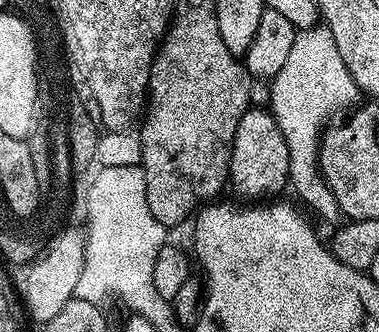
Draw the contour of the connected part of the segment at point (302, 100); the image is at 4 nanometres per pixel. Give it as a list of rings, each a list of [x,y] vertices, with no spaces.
[[[318,23],[310,29],[296,30],[284,66],[271,78],[268,108],[275,123],[279,123],[279,131],[283,131],[283,139],[287,143],[289,185],[297,192],[296,200],[310,214],[317,213],[318,222],[326,221],[330,227],[340,226],[343,214],[339,203],[335,203],[331,187],[321,177],[321,170],[317,167],[317,152],[321,146],[322,133],[336,118],[333,116],[352,110],[358,101],[357,84],[355,79],[351,79],[351,71],[347,71],[347,63],[343,63],[343,55],[339,55],[339,47],[335,47],[335,39],[329,28]]]

